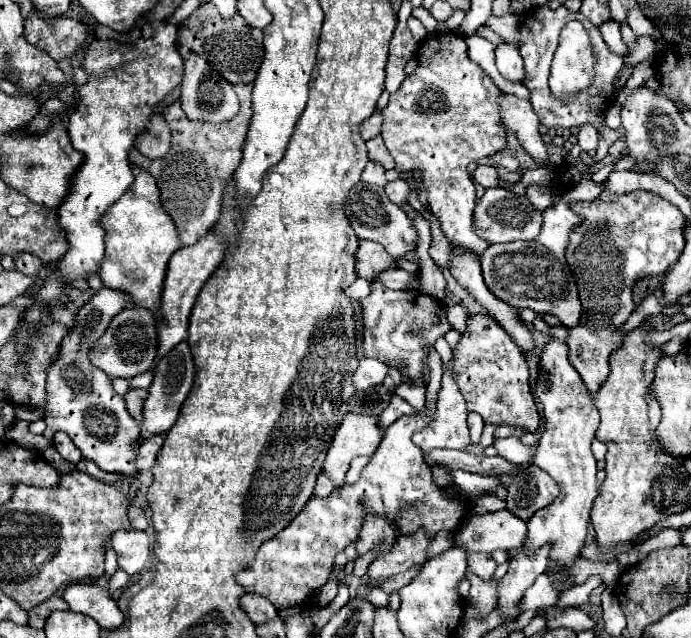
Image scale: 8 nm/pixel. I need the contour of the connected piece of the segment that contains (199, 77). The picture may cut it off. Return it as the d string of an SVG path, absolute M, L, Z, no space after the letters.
M187 55L185 59L185 75L181 83L181 107L191 121L203 121L203 123L227 123L239 113L239 99L233 91L233 85L223 79L221 75L214 73L207 61L193 55Z

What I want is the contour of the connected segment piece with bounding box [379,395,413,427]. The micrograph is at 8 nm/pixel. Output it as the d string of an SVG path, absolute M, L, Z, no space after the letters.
M393 395L389 407L379 415L379 425L381 425L381 427L389 427L389 425L391 425L393 421L397 421L401 415L411 415L411 413L413 413L413 407L411 407L405 399L401 399L399 395Z

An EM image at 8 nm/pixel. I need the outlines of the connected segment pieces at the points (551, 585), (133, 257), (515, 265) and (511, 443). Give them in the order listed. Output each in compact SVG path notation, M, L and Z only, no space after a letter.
M542 573L527 589L523 599L517 603L517 611L523 613L527 609L549 607L549 605L555 605L557 599L559 599L559 593L555 589L555 579L547 573Z
M135 167L135 183L131 191L113 203L103 217L105 229L105 257L101 263L101 279L105 287L121 289L133 297L133 301L153 313L159 313L159 297L167 271L167 261L173 251L181 247L177 239L175 223L167 213L163 213L159 201L159 189L155 179Z
M588 176L587 181L581 181L557 203L543 211L541 233L533 241L511 241L501 245L489 245L481 255L481 269L487 289L509 303L515 309L533 309L535 313L551 313L555 315L563 327L573 329L581 321L581 301L577 293L577 283L571 275L571 269L565 261L565 247L569 243L569 233L583 221L583 215L575 215L569 202L571 197L598 197L603 190L603 183L596 184Z
M517 437L509 439L497 439L497 451L503 459L515 463L515 465L527 465L533 457L533 447L523 445Z

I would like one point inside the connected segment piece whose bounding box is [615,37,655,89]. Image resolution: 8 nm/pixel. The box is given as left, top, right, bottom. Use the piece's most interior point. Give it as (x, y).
(645, 47)

